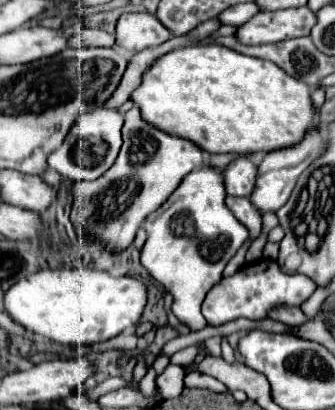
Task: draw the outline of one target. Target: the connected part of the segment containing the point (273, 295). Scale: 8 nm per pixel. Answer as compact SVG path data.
M258 260L254 264L242 266L234 276L222 278L206 296L202 304L202 314L208 320L208 324L218 326L224 322L230 322L234 318L250 318L260 320L266 318L270 310L278 306L296 306L300 308L316 290L316 282L312 282L304 274L284 274L278 266L278 262L272 260Z

